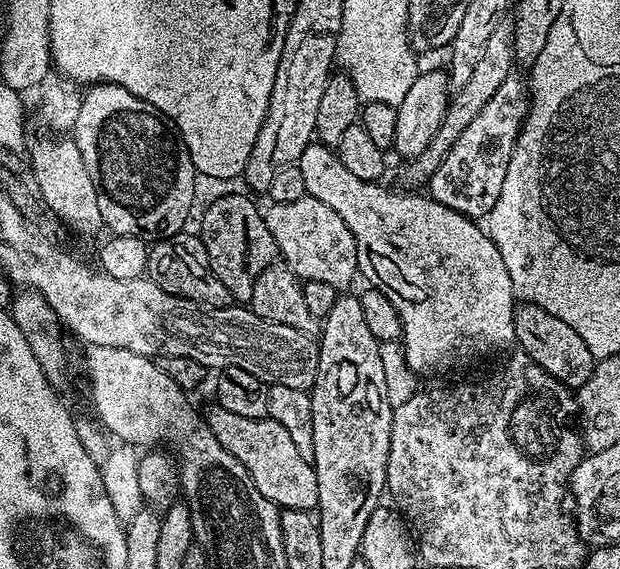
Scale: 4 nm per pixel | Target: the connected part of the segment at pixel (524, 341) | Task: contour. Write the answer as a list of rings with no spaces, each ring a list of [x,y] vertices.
[[[532,303],[518,304],[513,310],[513,318],[517,336],[516,344],[519,346],[520,352],[535,359],[535,363],[539,363],[539,367],[543,367],[543,371],[547,371],[547,375],[551,375],[559,384],[570,390],[576,391],[583,383],[587,383],[595,359],[591,355],[587,343],[583,343],[583,339],[579,339],[579,335],[575,335],[575,330],[567,327],[567,323],[563,323],[563,319],[555,319],[555,315],[543,311],[543,307]]]

